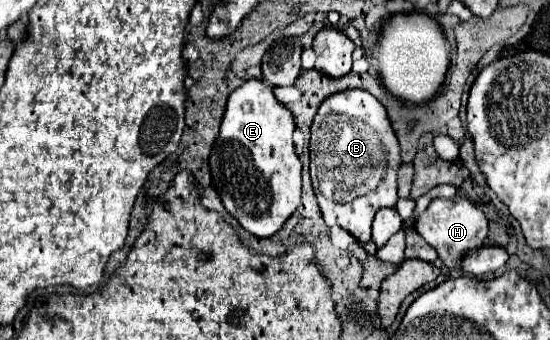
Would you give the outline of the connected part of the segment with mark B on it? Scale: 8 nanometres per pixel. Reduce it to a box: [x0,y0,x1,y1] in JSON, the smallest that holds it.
[311,89,401,243]

